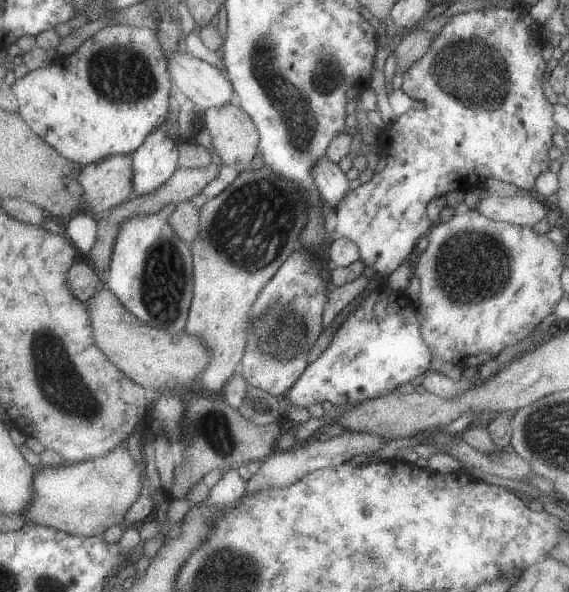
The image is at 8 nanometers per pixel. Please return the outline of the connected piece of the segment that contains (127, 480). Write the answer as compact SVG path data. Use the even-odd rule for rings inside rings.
M125 445L104 457L63 467L44 466L35 474L34 488L35 500L25 510L27 520L85 537L97 537L116 524L123 526L128 511L144 494L142 472Z

